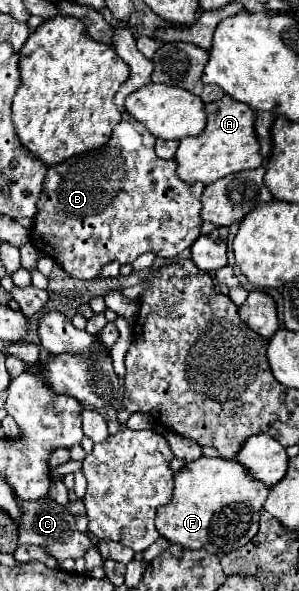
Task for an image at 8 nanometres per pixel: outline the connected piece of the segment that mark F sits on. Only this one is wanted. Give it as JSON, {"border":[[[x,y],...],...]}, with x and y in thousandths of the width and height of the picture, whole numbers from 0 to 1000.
{"border":[[[666,773],[585,800],[572,851],[532,858],[518,888],[565,919],[753,939],[826,922],[853,909],[893,831],[900,827],[866,817],[866,810],[846,810],[806,783],[746,773]]]}

